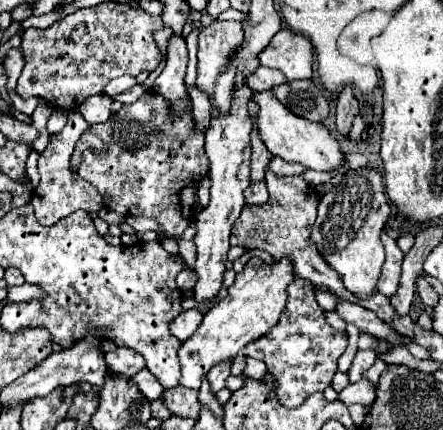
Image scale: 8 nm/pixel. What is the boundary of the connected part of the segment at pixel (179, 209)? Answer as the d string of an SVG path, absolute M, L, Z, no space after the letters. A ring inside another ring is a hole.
M144 93L136 103L132 103L132 105L122 105L122 109L120 109L118 113L110 115L110 119L108 119L106 123L90 125L90 127L82 133L82 137L78 139L76 149L74 149L74 153L72 153L72 173L74 173L76 177L84 177L86 181L90 181L90 183L100 191L100 195L104 198L104 205L106 205L108 209L112 209L112 211L116 211L116 213L120 213L120 215L130 215L130 213L132 213L132 215L144 215L144 217L150 217L150 219L156 219L156 221L164 227L166 237L170 237L170 239L178 239L180 233L190 225L190 221L192 221L192 209L194 209L192 205L194 205L194 201L196 201L196 197L198 197L198 185L200 185L200 179L208 175L208 167L210 167L210 163L208 163L208 157L206 157L206 153L204 153L204 131L194 125L192 109L190 109L188 113L180 115L180 117L174 117L174 115L172 115L172 109L170 109L170 105L168 105L168 101L166 101L162 95L158 95L158 93Z

